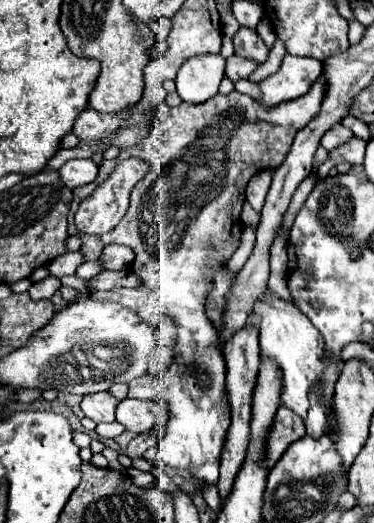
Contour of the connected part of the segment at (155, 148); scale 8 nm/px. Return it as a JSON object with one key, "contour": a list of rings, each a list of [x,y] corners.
{"contour":[[[322,76],[318,82],[298,100],[290,100],[290,104],[280,104],[278,108],[258,108],[258,102],[252,100],[246,94],[230,92],[226,96],[216,94],[214,98],[202,102],[202,104],[190,104],[182,102],[176,108],[170,108],[166,104],[160,104],[156,110],[156,120],[150,128],[150,132],[132,148],[126,148],[120,152],[116,162],[136,156],[150,164],[148,178],[142,178],[130,196],[130,208],[120,220],[116,228],[112,228],[106,236],[86,236],[80,234],[74,225],[74,212],[78,204],[88,198],[90,194],[102,183],[114,169],[104,169],[104,163],[99,166],[96,181],[74,188],[74,198],[68,212],[68,233],[70,236],[79,236],[82,240],[80,254],[84,256],[84,262],[96,260],[98,254],[102,254],[102,248],[108,244],[124,244],[134,250],[136,258],[132,262],[132,272],[142,280],[138,288],[114,288],[108,292],[92,292],[92,300],[108,300],[116,302],[140,316],[142,322],[156,328],[160,314],[170,314],[176,322],[176,344],[166,346],[164,342],[158,344],[156,352],[166,354],[170,352],[172,360],[168,368],[160,376],[150,376],[148,372],[134,378],[128,384],[128,396],[130,398],[158,398],[164,396],[168,400],[168,424],[162,438],[158,440],[159,459],[166,466],[174,468],[186,468],[196,478],[216,484],[218,480],[218,456],[222,450],[222,440],[226,438],[226,430],[230,426],[230,404],[226,400],[226,360],[220,348],[218,332],[210,324],[210,320],[204,314],[204,300],[206,300],[206,284],[210,280],[210,270],[206,268],[210,260],[226,260],[226,256],[232,256],[240,242],[240,212],[244,204],[244,192],[248,180],[258,174],[260,170],[276,168],[282,164],[286,152],[290,150],[290,144],[298,130],[302,130],[316,114],[318,114],[318,100],[322,100]]]}

